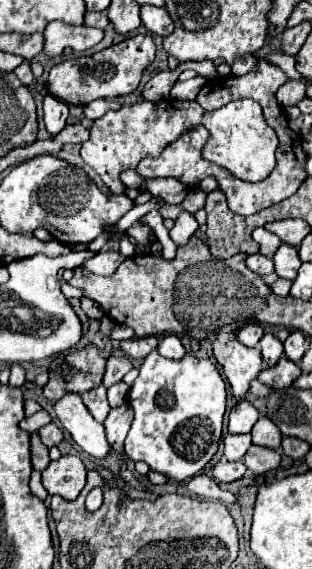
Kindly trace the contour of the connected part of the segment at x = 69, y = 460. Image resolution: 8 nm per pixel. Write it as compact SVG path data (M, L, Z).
M62 456L50 462L42 472L42 484L50 496L62 496L64 500L74 500L86 484L86 468L76 456Z

